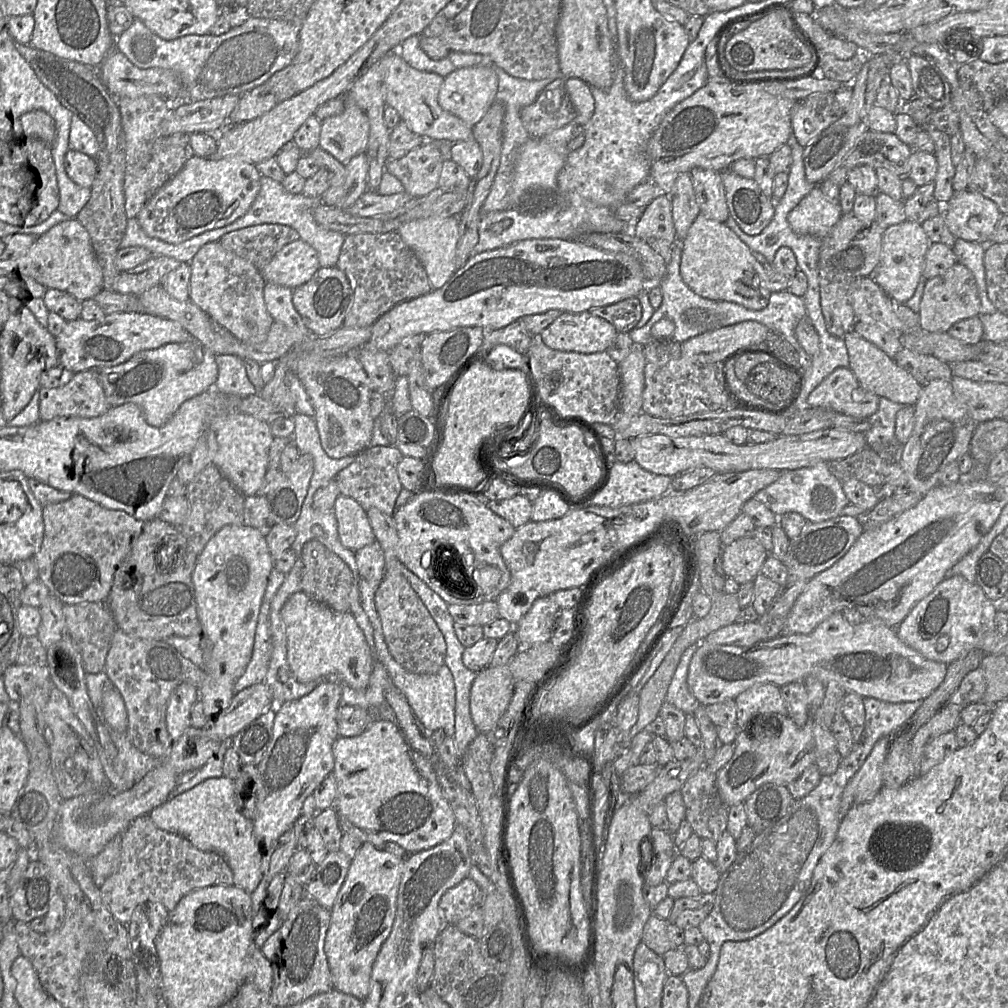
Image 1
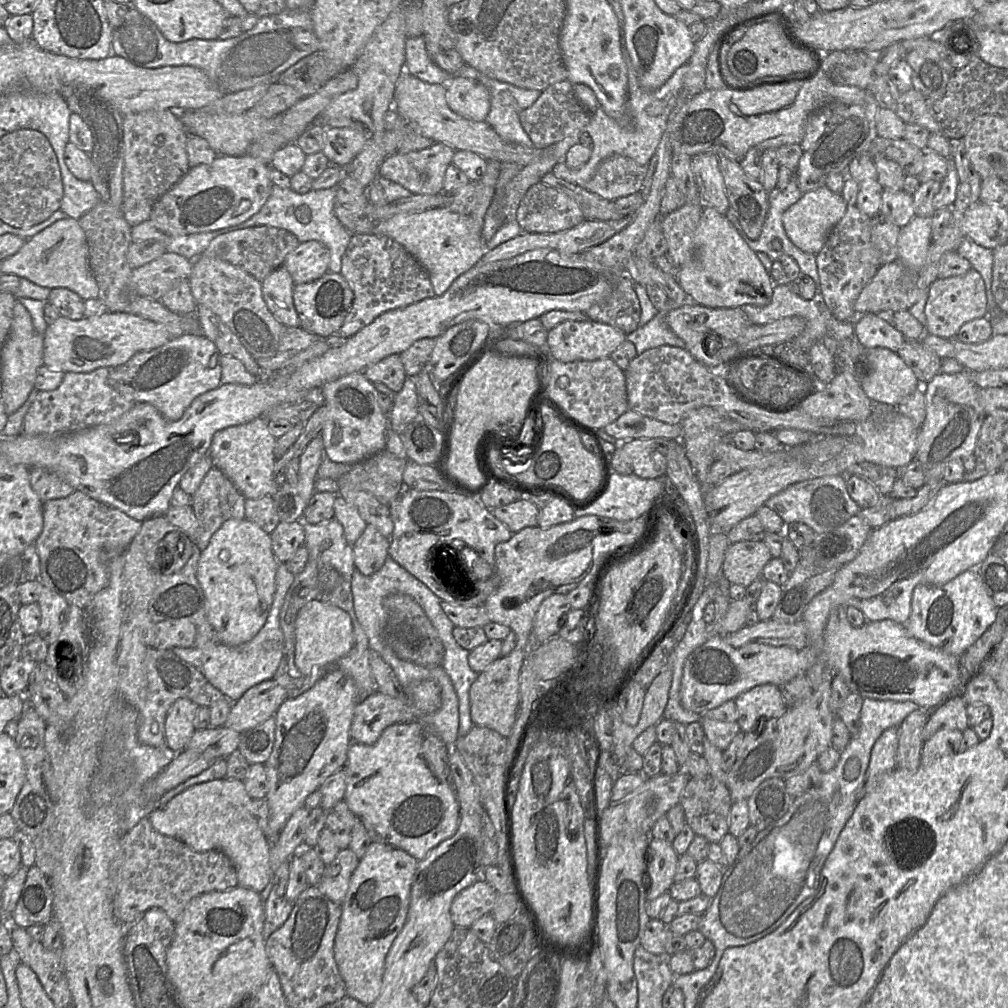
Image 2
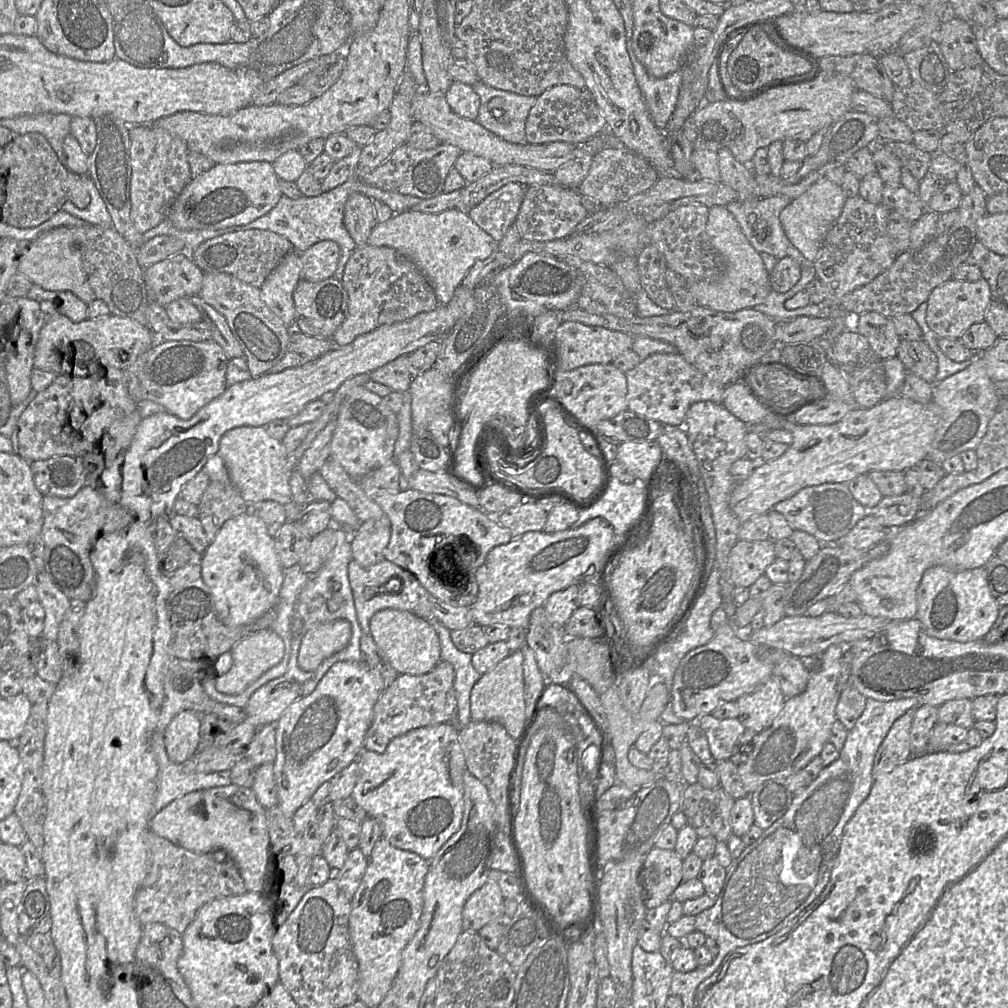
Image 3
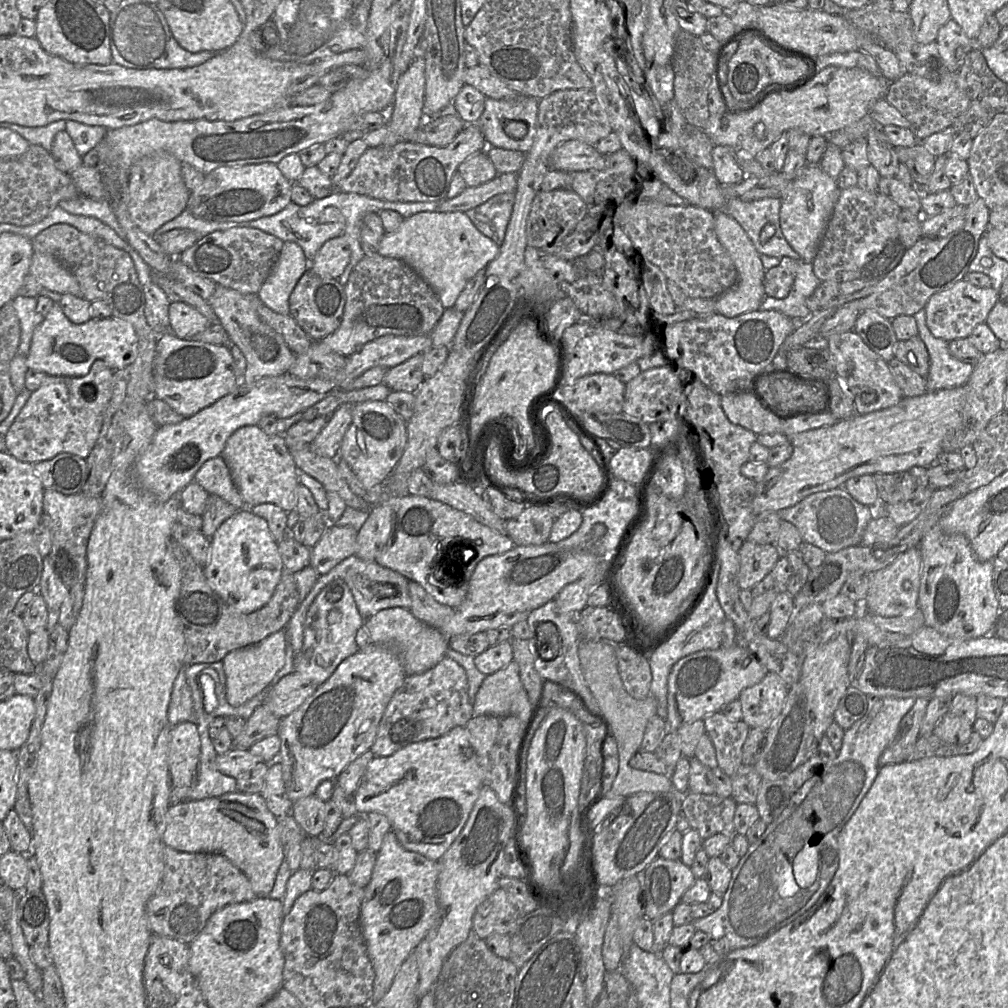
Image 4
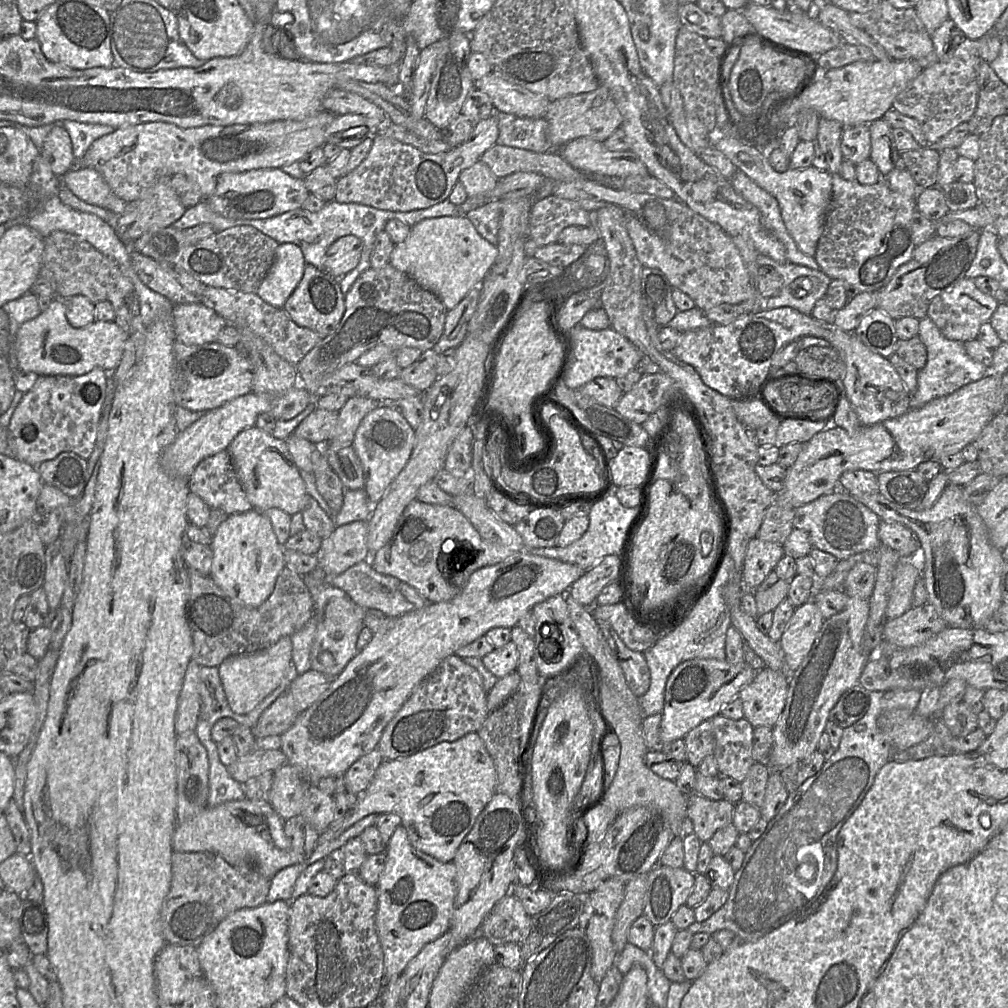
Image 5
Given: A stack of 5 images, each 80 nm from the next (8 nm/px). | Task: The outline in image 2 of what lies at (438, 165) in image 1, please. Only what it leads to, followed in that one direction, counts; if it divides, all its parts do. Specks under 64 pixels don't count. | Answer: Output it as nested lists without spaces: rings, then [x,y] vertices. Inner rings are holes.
[[[434,142],[429,148],[406,154],[396,152],[381,163],[378,175],[400,184],[412,194],[435,195],[443,191],[445,172],[452,163],[454,153],[455,149],[443,142]]]

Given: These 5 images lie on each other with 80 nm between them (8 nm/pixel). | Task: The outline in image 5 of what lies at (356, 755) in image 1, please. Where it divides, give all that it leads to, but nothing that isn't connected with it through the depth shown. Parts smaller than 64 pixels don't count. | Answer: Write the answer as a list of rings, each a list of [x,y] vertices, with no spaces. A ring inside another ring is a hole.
[[[476,732],[407,757],[382,760],[366,790],[355,794],[356,802],[341,820],[332,822],[319,834],[314,848],[336,838],[367,815],[393,813],[399,816],[415,849],[440,862],[451,862],[476,817],[495,793],[495,782],[492,760]]]

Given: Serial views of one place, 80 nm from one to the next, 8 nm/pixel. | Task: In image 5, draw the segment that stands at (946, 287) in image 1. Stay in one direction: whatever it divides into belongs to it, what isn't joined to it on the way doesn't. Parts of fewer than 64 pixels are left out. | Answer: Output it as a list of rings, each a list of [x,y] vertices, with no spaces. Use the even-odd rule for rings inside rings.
[[[964,278],[957,282],[950,290],[936,296],[929,304],[927,315],[945,338],[964,343],[977,338],[980,326],[990,321],[998,304],[999,302],[995,298],[981,292],[975,286],[972,279]]]

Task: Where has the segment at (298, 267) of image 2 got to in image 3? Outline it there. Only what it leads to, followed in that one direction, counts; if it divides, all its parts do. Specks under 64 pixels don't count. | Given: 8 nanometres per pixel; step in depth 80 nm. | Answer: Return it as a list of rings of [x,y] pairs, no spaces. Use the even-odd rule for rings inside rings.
[[[323,240],[299,252],[299,257],[302,264],[301,279],[319,282],[334,275],[340,248],[334,241]]]

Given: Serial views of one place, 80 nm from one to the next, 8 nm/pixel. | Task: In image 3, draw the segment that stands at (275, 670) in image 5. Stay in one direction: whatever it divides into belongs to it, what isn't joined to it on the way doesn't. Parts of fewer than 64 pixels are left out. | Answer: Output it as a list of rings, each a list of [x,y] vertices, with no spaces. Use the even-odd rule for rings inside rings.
[[[263,630],[238,642],[230,653],[232,667],[218,678],[216,688],[224,694],[237,695],[281,662],[285,644],[272,630]]]

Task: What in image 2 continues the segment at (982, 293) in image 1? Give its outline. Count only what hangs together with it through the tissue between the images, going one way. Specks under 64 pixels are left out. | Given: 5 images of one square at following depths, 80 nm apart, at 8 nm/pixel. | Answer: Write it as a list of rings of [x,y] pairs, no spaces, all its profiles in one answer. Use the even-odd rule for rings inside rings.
[[[964,238],[956,252],[968,260],[971,266],[981,275],[986,287],[987,313],[989,313],[997,306],[991,290],[993,271],[992,249],[985,248],[971,239]]]

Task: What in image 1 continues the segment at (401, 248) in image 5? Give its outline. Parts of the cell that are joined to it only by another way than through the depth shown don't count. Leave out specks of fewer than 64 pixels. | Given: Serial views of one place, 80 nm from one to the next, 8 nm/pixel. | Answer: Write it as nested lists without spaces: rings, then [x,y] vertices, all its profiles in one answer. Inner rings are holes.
[[[459,217],[419,219],[403,224],[397,233],[423,265],[432,289],[439,289],[458,270],[456,245],[459,239]]]

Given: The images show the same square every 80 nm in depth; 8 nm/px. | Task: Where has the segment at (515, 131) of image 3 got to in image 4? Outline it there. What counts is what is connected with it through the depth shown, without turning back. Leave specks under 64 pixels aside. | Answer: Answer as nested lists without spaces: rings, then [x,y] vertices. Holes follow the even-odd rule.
[[[518,95],[514,98],[496,100],[486,97],[484,111],[476,122],[480,127],[488,146],[494,146],[503,149],[518,150],[523,153],[528,152],[534,143],[537,125],[538,101],[534,97]],[[508,121],[520,121],[527,126],[527,132],[524,137],[515,139],[506,134],[504,125]]]

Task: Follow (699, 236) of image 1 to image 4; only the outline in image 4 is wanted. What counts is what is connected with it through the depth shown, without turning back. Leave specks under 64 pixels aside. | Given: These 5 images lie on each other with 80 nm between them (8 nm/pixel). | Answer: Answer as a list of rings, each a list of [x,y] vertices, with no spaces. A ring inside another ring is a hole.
[[[724,210],[714,212],[714,222],[716,236],[729,254],[737,271],[736,283],[715,298],[716,313],[732,318],[746,312],[756,311],[766,296],[763,284],[766,270],[760,254],[741,225]]]

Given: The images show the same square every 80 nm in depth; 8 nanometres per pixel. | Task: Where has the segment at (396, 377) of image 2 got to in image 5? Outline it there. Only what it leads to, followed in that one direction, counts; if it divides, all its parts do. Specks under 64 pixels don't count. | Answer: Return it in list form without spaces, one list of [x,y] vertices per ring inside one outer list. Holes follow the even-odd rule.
[[[431,349],[423,352],[410,366],[400,370],[398,378],[420,392],[425,391],[438,378],[436,358],[437,354]]]

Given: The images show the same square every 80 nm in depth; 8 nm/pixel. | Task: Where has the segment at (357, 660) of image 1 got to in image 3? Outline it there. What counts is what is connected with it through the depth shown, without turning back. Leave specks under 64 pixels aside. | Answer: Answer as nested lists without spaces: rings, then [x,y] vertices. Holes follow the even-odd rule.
[[[343,619],[314,624],[301,640],[299,667],[304,671],[315,670],[325,659],[347,647],[351,633],[351,624]]]

